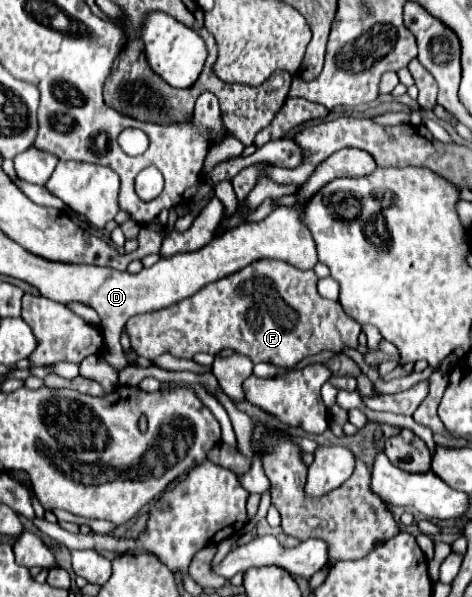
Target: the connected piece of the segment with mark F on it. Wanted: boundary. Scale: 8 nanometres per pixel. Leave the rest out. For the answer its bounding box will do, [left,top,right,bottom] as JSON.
[126,260,362,366]

